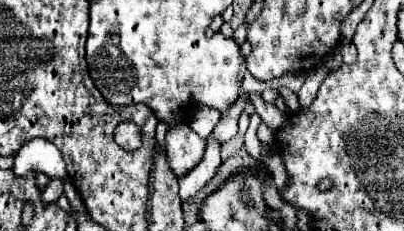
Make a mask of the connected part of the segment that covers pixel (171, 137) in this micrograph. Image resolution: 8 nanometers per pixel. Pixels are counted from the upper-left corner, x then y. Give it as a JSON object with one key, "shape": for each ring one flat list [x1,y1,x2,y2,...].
{"shape":[[186,124,170,126,166,134,166,156,172,172,176,172,178,178,190,172,202,160,204,148,206,142,190,126]]}

